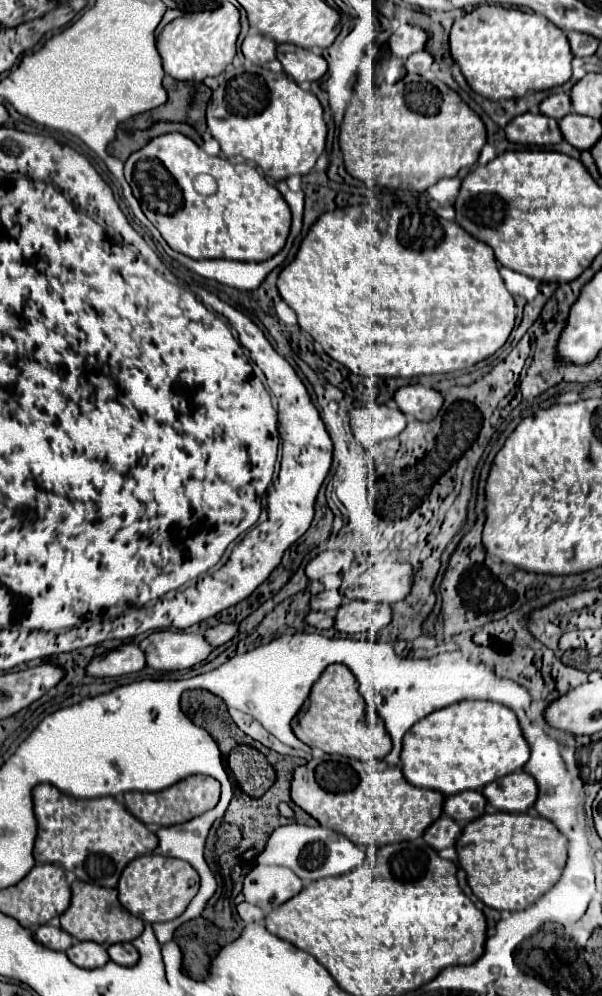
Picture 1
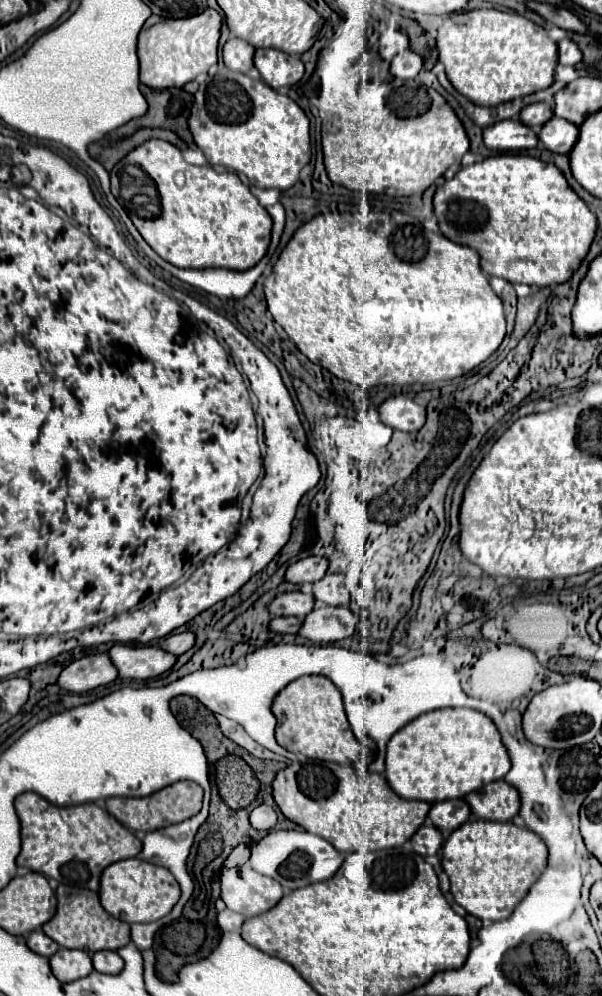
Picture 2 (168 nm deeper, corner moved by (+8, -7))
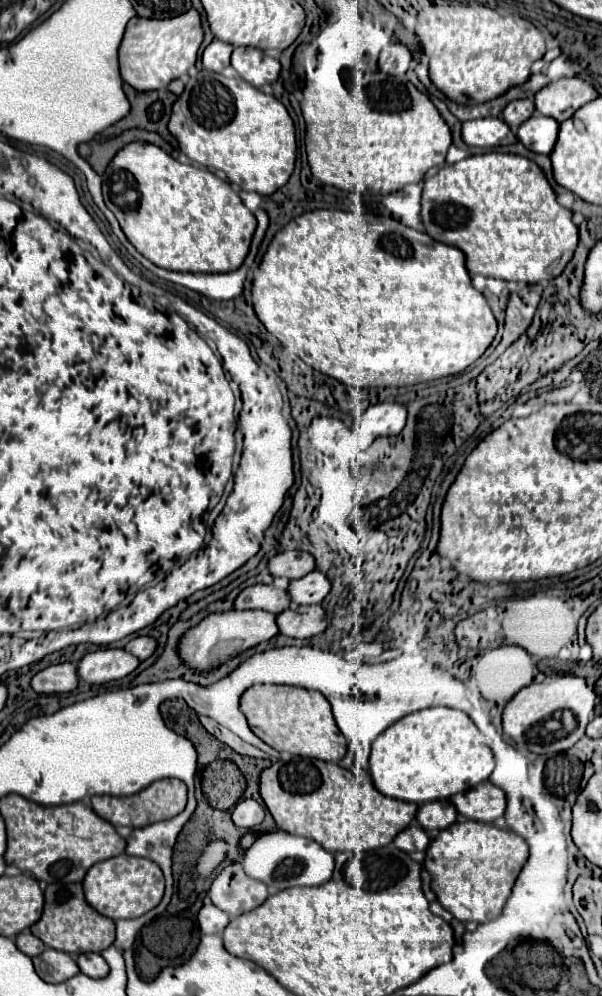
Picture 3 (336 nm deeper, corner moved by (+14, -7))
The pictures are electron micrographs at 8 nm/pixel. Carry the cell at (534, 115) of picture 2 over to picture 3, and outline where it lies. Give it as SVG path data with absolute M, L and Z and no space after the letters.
M523 97L523 99L511 101L511 103L503 109L503 119L505 119L505 123L509 125L509 129L517 131L519 125L521 125L523 121L527 121L533 113L535 113L533 101L527 99L527 97Z

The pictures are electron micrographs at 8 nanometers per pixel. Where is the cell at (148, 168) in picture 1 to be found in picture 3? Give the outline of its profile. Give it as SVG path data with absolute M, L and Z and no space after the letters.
M133 141L125 145L107 165L103 175L103 199L105 205L117 217L129 243L157 267L171 271L193 271L193 273L225 273L235 271L249 253L251 237L257 221L253 213L241 203L239 195L229 183L221 181L207 169L183 165L171 155L161 151L157 145Z

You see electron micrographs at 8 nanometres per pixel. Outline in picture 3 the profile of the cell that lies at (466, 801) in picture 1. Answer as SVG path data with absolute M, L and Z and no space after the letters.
M447 799L447 801L431 801L431 803L425 803L417 809L417 823L423 827L423 829L447 829L451 823L455 823L455 817L457 817L457 811L455 811L455 805Z

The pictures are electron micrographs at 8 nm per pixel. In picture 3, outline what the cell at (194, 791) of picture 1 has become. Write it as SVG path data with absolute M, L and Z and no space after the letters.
M159 779L131 797L111 797L111 795L91 797L91 807L99 817L103 817L105 821L109 821L115 827L117 825L127 825L127 827L131 825L133 829L151 825L155 821L171 819L185 809L185 803L187 803L187 787L179 779Z

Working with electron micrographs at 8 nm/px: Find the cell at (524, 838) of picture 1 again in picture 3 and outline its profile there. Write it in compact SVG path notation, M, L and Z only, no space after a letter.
M465 821L443 829L429 843L423 867L431 875L431 889L439 903L455 919L487 923L499 917L527 855L529 847L519 835L487 823Z

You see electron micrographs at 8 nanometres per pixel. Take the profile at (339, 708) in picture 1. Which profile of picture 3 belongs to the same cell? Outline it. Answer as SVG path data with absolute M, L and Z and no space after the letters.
M253 685L241 695L239 705L253 733L277 751L335 763L347 753L347 739L331 715L329 701L315 691L287 685Z

